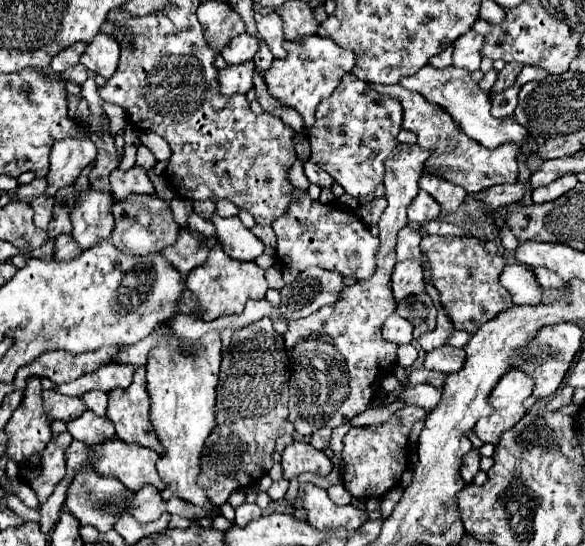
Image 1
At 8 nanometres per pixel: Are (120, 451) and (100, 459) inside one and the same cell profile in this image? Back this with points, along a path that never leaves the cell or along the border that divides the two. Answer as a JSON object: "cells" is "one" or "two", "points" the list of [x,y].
{"cells":"one","points":[[113,460]]}

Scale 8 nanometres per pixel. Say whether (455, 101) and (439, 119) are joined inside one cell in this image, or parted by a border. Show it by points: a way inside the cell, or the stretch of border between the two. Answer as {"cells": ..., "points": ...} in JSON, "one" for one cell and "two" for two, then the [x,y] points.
{"cells":"two","points":[[412,91],[422,94],[429,102],[441,106],[455,122],[458,122],[458,125],[461,125],[463,132],[474,140]]}

